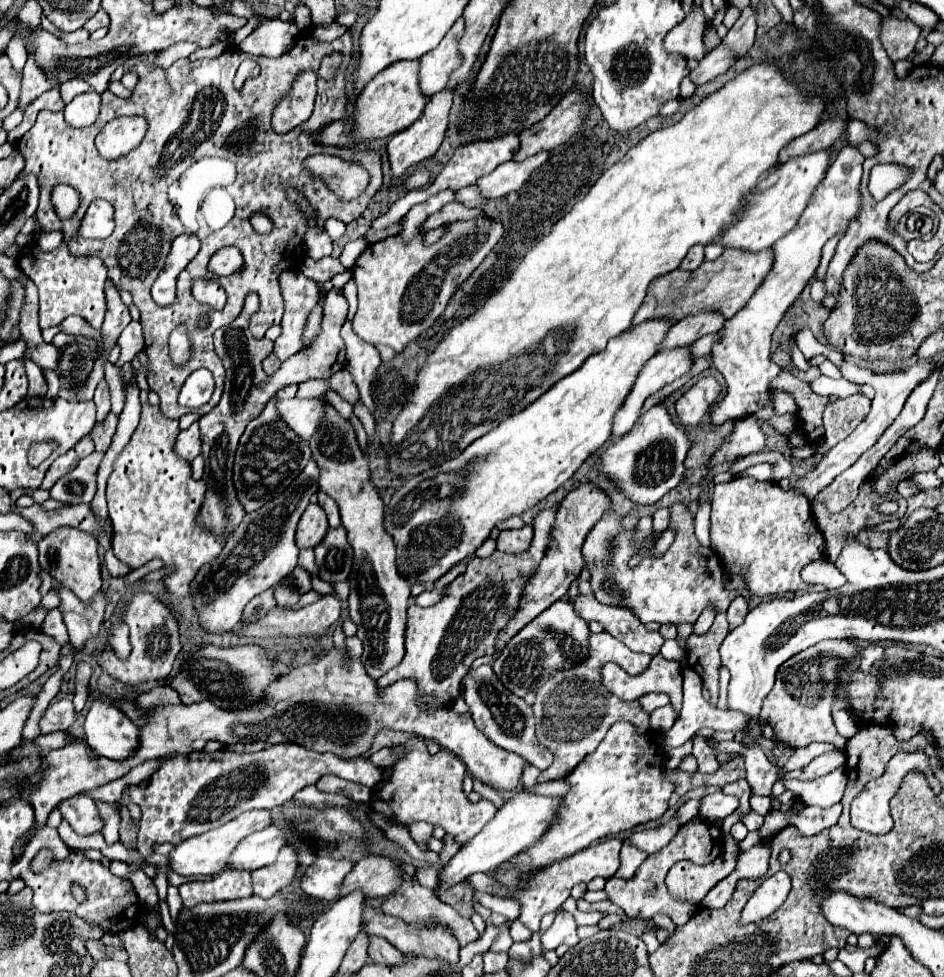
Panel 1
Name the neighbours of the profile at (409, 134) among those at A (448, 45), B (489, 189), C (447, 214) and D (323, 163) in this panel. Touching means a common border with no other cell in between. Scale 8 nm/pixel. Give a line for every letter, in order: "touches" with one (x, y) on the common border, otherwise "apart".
A: touches (436, 93)
B: apart
C: apart
D: apart

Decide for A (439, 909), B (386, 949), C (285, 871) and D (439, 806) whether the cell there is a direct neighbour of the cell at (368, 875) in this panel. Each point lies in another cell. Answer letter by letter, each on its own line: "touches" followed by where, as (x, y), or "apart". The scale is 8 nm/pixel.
A: touches (398, 887)
B: apart
C: apart
D: apart

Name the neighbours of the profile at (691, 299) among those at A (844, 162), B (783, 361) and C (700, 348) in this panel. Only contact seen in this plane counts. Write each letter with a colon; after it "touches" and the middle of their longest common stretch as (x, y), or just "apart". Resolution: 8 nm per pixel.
A: touches (757, 286)
B: apart
C: apart

